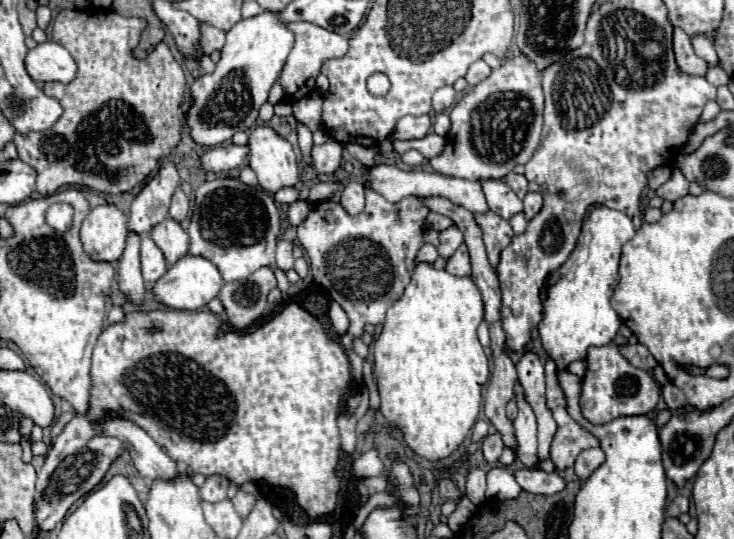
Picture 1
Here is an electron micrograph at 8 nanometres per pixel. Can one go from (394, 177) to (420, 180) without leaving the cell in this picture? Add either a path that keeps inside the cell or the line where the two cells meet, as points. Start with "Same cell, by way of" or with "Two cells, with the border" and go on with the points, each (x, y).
Same cell, by way of (407, 179)

